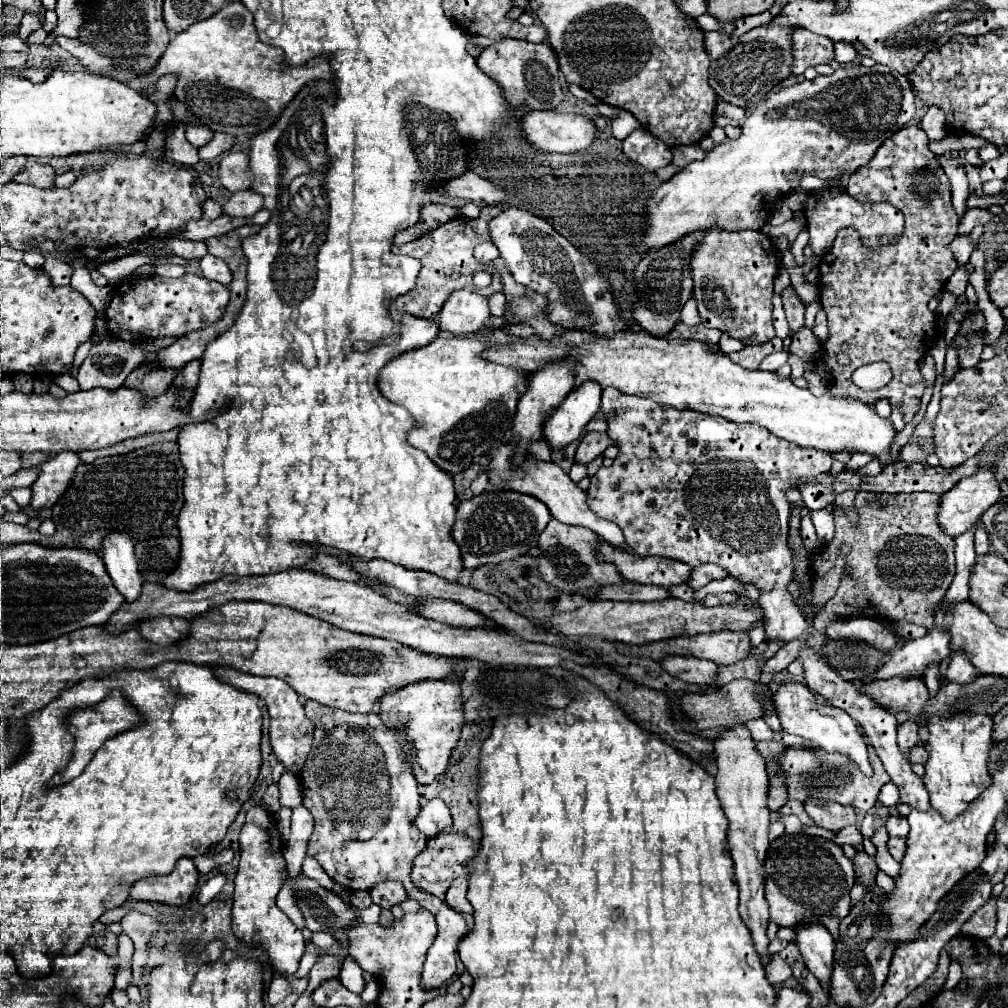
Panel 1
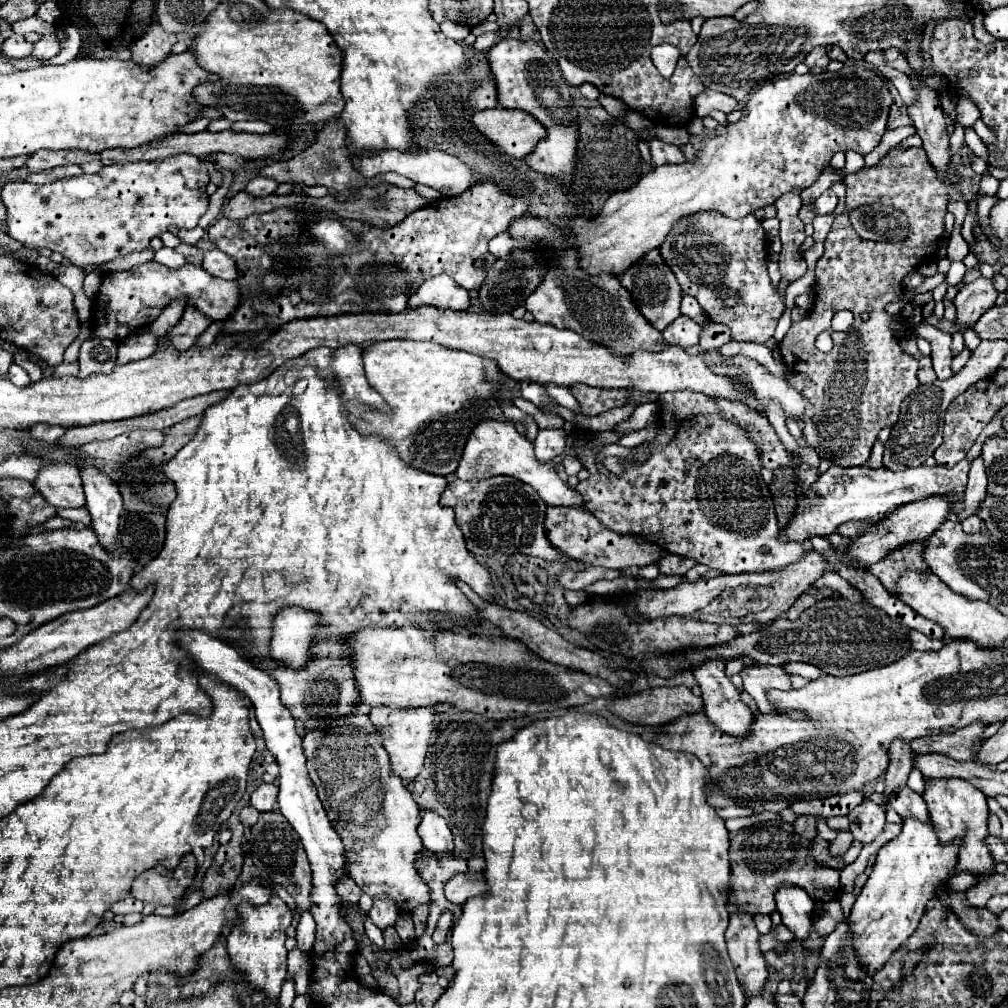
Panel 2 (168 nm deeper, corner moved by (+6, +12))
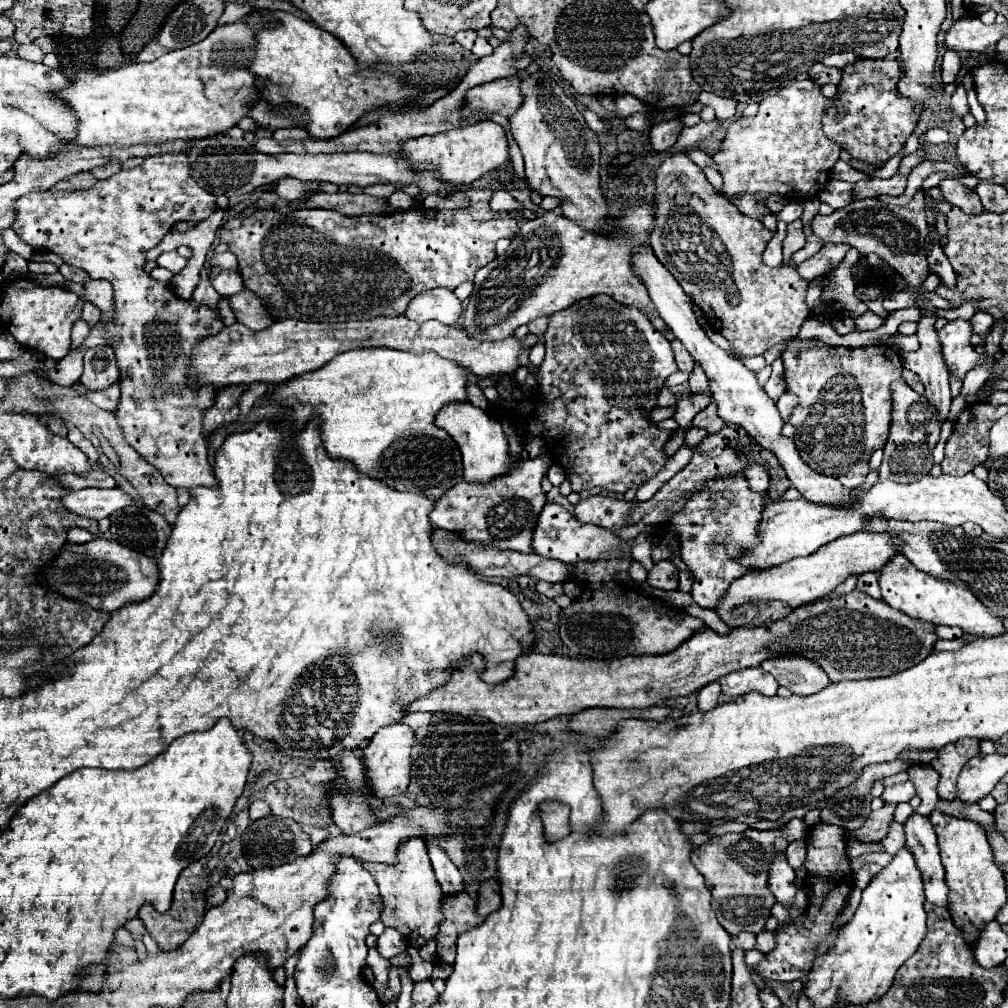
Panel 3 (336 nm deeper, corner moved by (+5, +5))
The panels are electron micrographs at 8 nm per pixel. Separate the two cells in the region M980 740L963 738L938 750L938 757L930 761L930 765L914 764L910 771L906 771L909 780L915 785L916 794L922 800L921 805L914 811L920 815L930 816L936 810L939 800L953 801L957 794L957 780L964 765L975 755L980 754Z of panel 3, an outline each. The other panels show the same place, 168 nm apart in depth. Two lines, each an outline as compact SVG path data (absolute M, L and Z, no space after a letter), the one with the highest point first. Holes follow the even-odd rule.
M963 738L938 750L938 757L930 767L940 776L937 791L940 800L953 801L957 794L957 780L964 765L980 754L980 740Z
M914 764L910 771L906 771L909 780L915 785L916 794L922 800L921 805L914 811L920 815L930 816L936 810L937 802L940 800L937 787L940 780L937 771L930 765Z

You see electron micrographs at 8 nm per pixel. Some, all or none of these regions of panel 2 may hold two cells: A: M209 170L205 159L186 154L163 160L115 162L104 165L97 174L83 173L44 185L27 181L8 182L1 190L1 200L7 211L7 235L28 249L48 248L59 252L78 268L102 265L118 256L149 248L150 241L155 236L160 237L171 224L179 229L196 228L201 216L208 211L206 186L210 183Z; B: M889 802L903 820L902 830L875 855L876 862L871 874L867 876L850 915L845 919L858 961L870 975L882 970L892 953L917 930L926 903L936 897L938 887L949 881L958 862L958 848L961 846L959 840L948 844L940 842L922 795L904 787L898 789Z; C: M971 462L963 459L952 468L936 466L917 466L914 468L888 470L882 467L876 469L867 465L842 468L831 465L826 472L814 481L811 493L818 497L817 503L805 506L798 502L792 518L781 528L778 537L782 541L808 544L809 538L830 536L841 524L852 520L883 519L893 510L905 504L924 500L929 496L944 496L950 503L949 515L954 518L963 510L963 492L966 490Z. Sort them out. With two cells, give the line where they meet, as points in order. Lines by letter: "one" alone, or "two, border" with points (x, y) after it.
A: one
B: two, border (903, 821), (911, 817), (930, 823)
C: one

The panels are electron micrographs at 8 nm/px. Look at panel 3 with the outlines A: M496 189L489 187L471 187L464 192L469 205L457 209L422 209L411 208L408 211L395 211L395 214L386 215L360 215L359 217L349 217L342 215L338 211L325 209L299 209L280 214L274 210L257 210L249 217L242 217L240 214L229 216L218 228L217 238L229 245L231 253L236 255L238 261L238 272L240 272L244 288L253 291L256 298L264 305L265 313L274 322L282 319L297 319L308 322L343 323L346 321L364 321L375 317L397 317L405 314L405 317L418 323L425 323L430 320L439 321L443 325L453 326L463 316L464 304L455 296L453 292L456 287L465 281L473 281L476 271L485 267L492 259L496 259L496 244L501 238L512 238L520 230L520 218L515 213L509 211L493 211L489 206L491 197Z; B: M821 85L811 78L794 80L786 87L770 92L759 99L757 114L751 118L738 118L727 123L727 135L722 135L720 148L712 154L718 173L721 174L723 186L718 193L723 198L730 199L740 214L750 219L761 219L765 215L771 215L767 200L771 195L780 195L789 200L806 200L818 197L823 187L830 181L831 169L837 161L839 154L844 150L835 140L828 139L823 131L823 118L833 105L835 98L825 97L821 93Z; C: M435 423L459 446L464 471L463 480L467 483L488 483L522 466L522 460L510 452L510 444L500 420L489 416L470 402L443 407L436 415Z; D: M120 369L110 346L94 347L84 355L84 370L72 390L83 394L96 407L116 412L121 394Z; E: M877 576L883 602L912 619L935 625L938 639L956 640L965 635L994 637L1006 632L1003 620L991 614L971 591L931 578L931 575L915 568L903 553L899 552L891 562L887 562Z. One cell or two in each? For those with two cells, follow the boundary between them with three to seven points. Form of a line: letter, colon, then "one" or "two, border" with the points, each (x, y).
A: two, border (452, 291), (442, 286), (424, 290), (406, 307), (405, 313)
B: one
C: one
D: two, border (119, 380), (117, 379), (107, 386), (94, 390), (87, 388), (79, 382)
E: two, border (936, 626), (956, 626), (965, 634)

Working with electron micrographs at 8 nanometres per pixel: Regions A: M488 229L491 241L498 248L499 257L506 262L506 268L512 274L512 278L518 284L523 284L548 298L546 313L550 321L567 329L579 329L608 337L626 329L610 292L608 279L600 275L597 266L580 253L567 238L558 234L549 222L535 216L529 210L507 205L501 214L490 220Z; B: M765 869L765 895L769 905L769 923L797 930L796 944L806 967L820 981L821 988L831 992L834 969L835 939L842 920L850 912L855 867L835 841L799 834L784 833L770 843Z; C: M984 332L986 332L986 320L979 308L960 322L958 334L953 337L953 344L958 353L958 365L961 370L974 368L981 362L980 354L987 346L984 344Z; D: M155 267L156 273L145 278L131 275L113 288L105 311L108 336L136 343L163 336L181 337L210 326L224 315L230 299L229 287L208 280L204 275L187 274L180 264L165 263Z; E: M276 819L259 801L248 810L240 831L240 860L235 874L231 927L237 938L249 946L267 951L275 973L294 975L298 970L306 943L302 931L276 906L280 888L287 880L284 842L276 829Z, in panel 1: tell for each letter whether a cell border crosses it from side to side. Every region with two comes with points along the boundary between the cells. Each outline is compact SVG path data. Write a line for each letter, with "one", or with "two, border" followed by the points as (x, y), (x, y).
A: one
B: two, border (797, 929), (802, 923), (815, 920), (834, 939)
C: one
D: two, border (155, 273), (167, 277), (178, 277), (185, 273)
E: one

